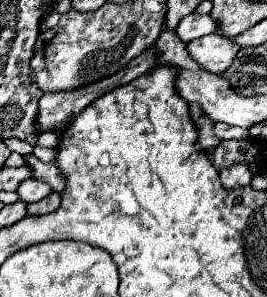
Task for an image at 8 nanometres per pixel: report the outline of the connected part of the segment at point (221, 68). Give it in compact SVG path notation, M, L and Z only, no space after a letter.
M219 32L207 34L187 44L187 52L191 54L191 58L215 74L225 72L233 64L239 50L241 46L237 42L229 40Z

